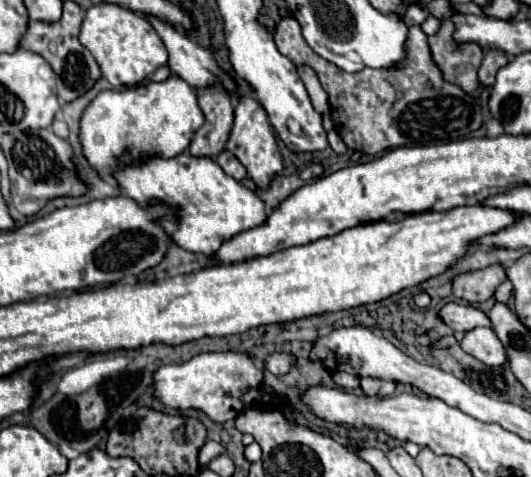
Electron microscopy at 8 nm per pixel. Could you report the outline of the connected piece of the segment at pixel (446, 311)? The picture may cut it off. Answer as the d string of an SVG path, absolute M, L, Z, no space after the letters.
M449 303L441 309L441 319L455 331L455 333L467 333L475 327L491 327L489 317L471 305L457 305L457 303Z

